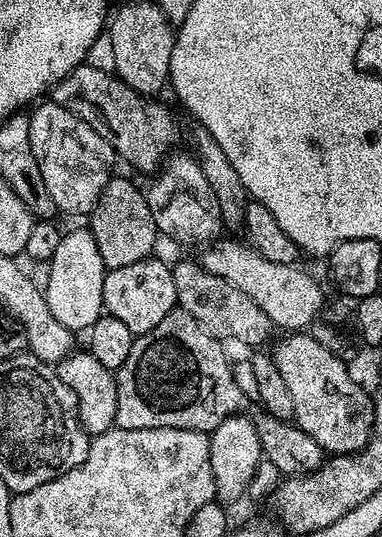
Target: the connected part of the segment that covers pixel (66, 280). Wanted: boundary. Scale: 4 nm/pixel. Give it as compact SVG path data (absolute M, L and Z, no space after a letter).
M82 226L63 233L54 258L48 262L48 268L50 270L47 282L44 282L44 293L51 313L73 332L91 329L93 322L103 313L102 286L107 272L92 231Z

